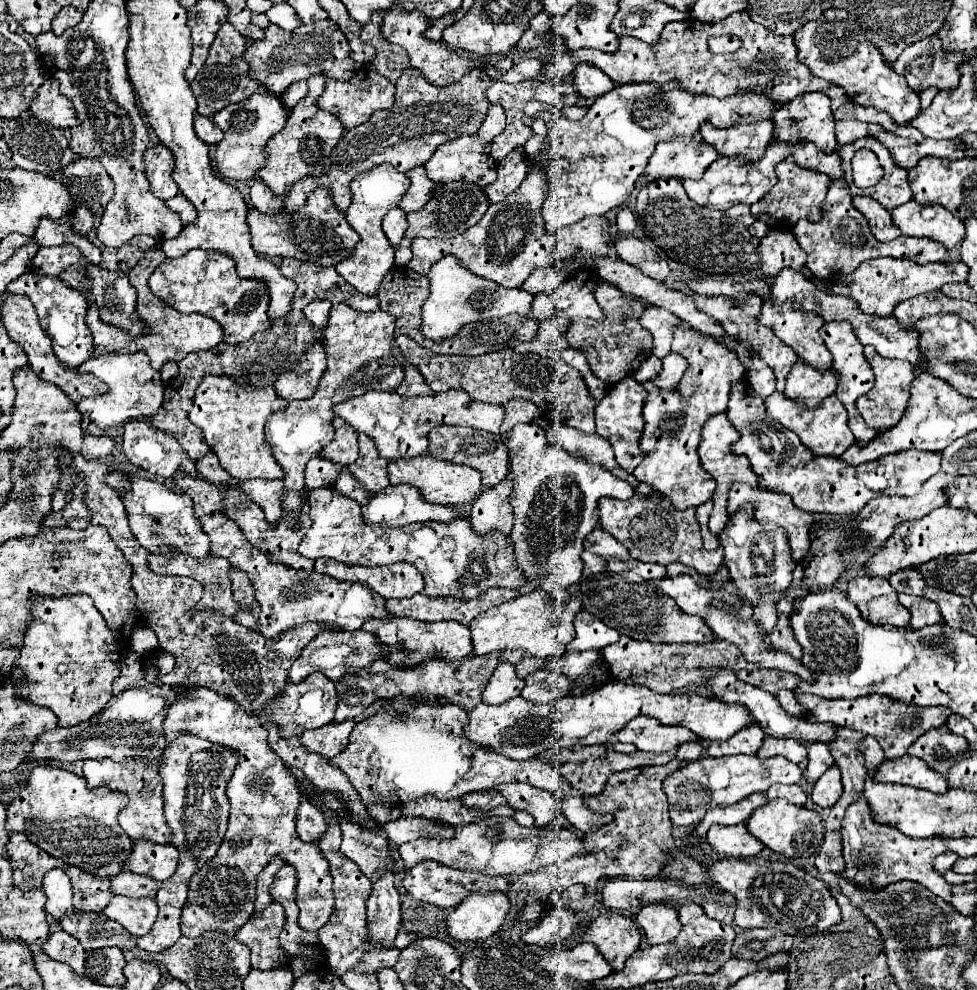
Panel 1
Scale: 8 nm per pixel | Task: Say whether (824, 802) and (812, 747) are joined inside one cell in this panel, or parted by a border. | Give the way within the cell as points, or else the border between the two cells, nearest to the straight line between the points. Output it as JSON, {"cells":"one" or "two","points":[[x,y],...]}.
{"cells":"two","points":[[815,783],[819,781],[819,778],[825,773],[825,770],[827,770],[827,768],[829,768],[829,766],[832,766],[834,763]]}

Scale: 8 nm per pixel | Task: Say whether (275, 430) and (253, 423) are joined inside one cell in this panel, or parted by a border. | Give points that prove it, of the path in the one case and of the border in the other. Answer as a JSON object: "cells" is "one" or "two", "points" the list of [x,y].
{"cells":"two","points":[[282,480],[284,478],[283,469],[273,456],[271,445],[267,442],[265,436],[264,427],[269,416],[287,408],[289,401]]}

